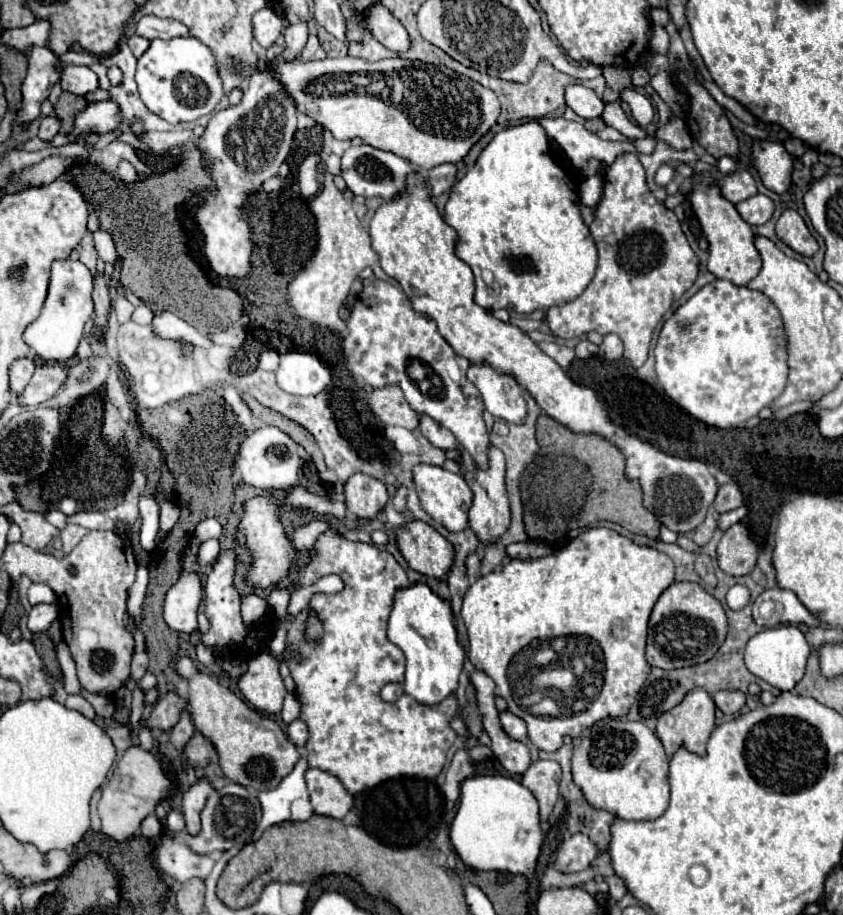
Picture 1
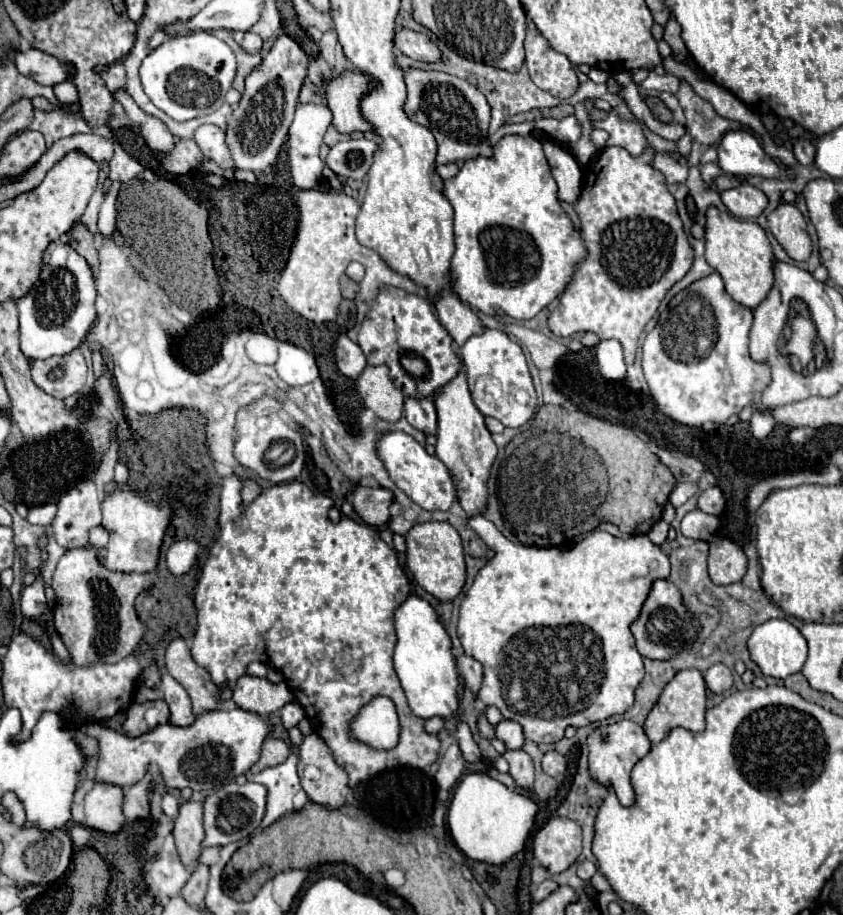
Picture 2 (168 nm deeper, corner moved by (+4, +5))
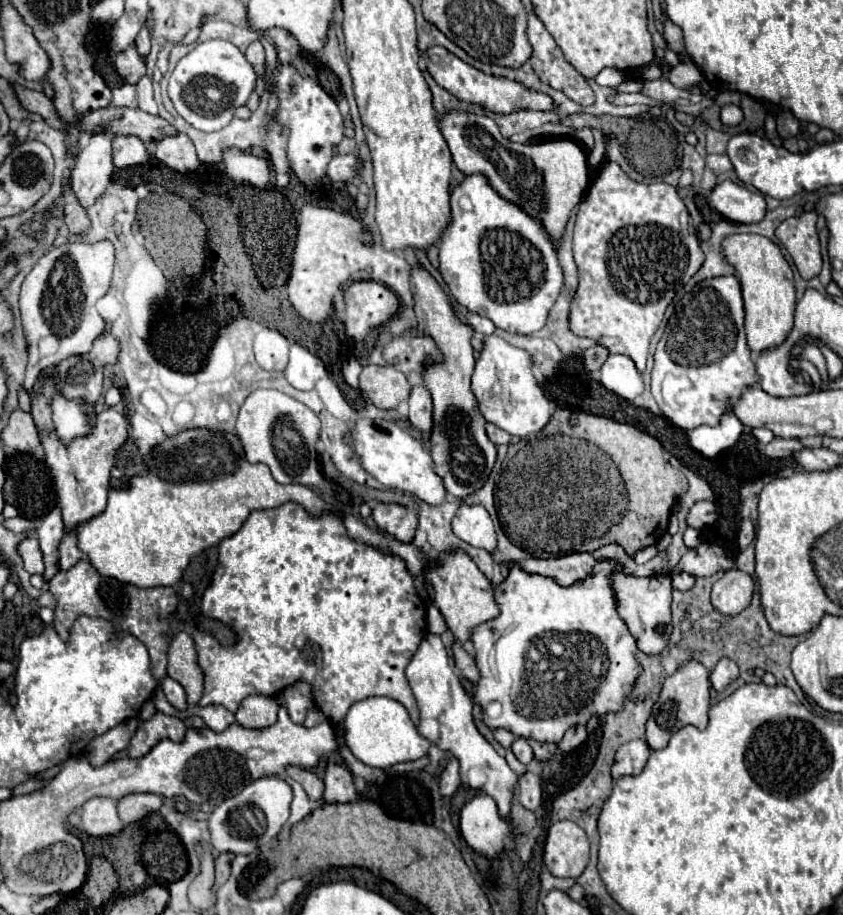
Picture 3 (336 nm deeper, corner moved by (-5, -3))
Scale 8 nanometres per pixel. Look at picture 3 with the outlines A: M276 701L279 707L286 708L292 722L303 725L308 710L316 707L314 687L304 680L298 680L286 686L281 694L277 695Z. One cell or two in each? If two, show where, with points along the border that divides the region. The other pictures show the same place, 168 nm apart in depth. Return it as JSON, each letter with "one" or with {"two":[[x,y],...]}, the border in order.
{"A":"one"}

